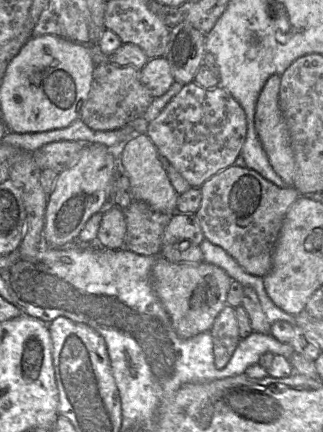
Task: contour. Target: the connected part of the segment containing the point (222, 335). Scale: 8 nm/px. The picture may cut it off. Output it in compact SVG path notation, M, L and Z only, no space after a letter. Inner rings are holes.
M226 304L216 317L210 334L213 340L215 367L223 369L230 361L241 340L235 308Z

